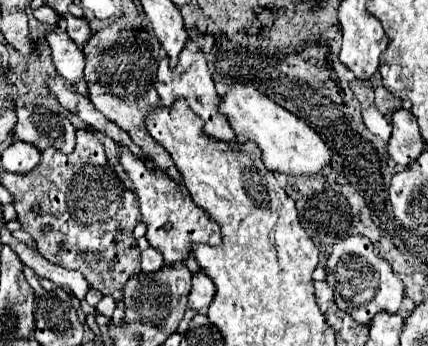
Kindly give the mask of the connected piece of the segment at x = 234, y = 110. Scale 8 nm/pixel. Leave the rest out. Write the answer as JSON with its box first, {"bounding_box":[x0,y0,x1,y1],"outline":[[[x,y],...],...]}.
{"bounding_box":[220,86,332,176],"outline":[[[232,86],[228,94],[222,96],[220,112],[228,116],[238,142],[252,140],[262,148],[264,164],[272,172],[280,172],[286,176],[308,176],[320,174],[320,170],[324,170],[324,166],[332,162],[330,148],[324,144],[314,128],[310,128],[304,120],[290,114],[252,86]]]}

